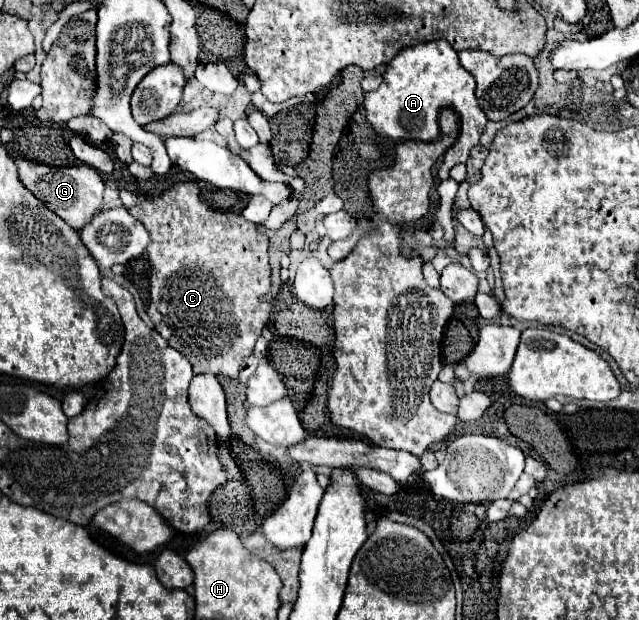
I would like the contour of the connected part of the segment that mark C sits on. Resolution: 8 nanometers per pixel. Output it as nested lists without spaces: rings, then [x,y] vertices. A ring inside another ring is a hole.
[[[194,181],[178,183],[162,195],[152,197],[146,203],[138,203],[128,211],[148,229],[152,239],[148,245],[148,261],[152,265],[148,315],[156,331],[170,347],[180,351],[192,363],[194,373],[212,373],[236,379],[244,357],[252,353],[256,339],[271,316],[271,304],[262,297],[270,293],[268,235],[260,233],[256,225],[246,221],[240,213],[222,213],[208,207],[200,199],[200,187]],[[218,303],[222,303],[222,309],[216,309]]]

